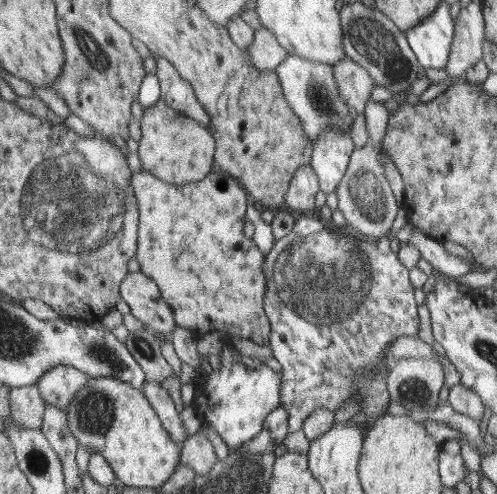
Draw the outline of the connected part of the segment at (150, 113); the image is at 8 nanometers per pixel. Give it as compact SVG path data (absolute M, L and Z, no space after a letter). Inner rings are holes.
M160 97L158 102L151 108L144 109L144 118L140 122L141 138L138 141L138 154L144 171L156 175L159 179L163 179L168 183L179 183L184 185L188 182L196 182L204 180L216 168L215 150L218 144L215 142L214 134L200 122L195 119L176 111L172 107L168 107L164 100Z

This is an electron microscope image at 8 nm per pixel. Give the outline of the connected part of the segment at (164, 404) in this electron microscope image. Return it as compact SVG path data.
M146 380L142 391L147 396L150 404L159 413L159 417L164 424L164 429L168 430L168 434L171 434L172 440L178 443L182 449L184 441L190 437L190 434L186 434L186 430L182 428L180 412L176 410L174 399L170 397L168 389L162 388L162 384L158 381Z

